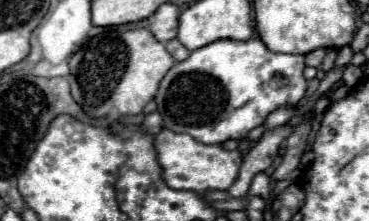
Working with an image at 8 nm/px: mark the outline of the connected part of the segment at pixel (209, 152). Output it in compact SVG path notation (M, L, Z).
M163 128L155 136L157 160L163 166L163 178L171 188L177 190L193 190L193 192L209 192L209 190L229 190L229 186L237 180L239 168L243 162L243 154L239 148L225 150L223 144L203 144L193 136L183 132L173 132Z

